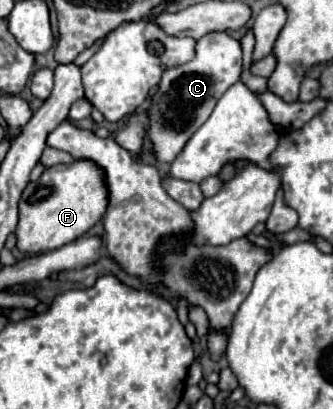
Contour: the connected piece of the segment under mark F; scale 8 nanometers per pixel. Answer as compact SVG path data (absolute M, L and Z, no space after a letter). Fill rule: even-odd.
M75 160L75 164L55 164L55 168L47 168L37 182L29 182L23 190L21 202L19 202L19 224L17 224L17 248L21 252L39 254L57 250L63 244L69 244L71 240L77 240L81 234L85 234L93 224L97 224L109 204L109 192L105 182L105 172L95 164L93 160Z

